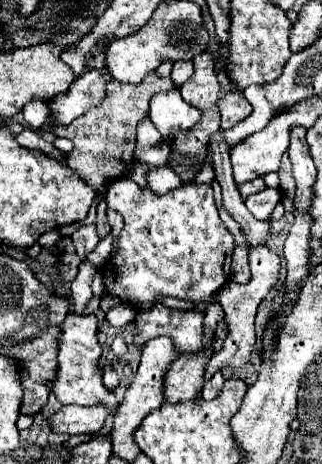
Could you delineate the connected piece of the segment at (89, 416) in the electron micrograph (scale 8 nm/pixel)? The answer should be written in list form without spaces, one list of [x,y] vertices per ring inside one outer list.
[[[68,405],[68,407],[60,407],[52,417],[48,417],[48,423],[54,433],[94,435],[102,429],[104,419],[106,419],[104,405],[94,405],[94,407]]]

